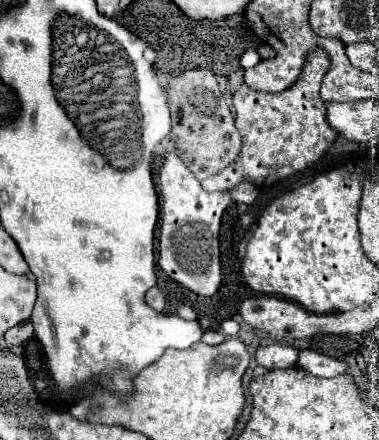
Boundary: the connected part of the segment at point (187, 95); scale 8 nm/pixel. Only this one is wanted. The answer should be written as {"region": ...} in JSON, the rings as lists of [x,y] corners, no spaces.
{"region":[[[207,68],[187,70],[181,76],[171,78],[165,92],[171,108],[171,132],[161,140],[161,146],[167,152],[177,154],[197,180],[205,180],[229,166],[241,150],[241,136],[235,128],[233,114],[223,100],[215,74]]]}

